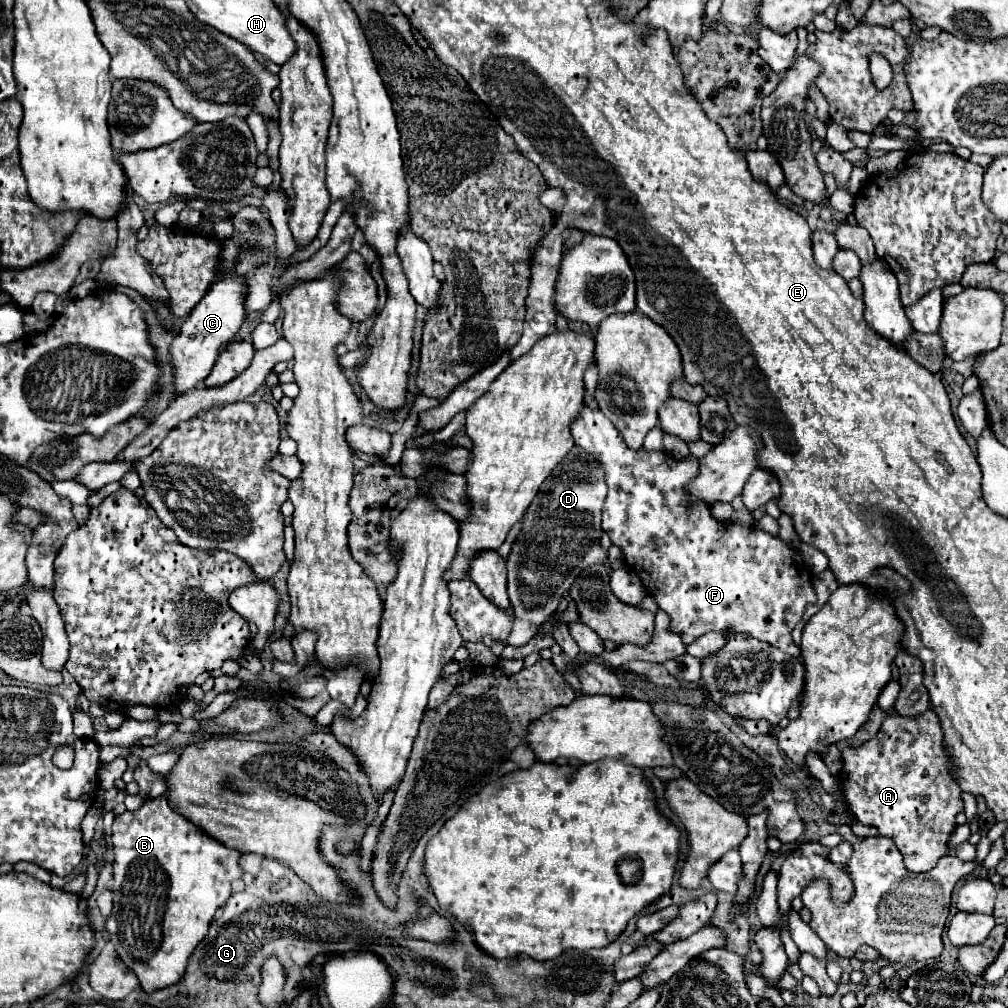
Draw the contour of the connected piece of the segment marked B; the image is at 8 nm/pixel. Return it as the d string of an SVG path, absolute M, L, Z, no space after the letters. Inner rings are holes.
M160 796L160 798L154 798L154 800L146 800L146 804L142 804L136 812L126 812L126 814L120 814L114 818L114 824L112 824L112 844L114 844L114 884L112 884L112 914L106 918L106 932L110 936L110 942L114 944L116 948L116 954L118 958L138 976L140 980L140 988L144 992L156 992L156 990L162 990L166 986L172 986L176 984L184 972L186 972L186 964L188 964L188 956L192 956L196 944L200 944L200 940L204 940L204 936L208 934L208 928L210 928L210 922L212 922L212 916L216 912L216 908L220 908L232 894L232 880L240 878L242 876L242 868L238 866L238 858L240 858L240 852L238 850L230 850L226 848L224 844L220 844L218 840L210 838L208 834L202 834L202 830L198 826L194 826L190 820L186 820L184 816L176 814L172 808L170 808L170 802L166 796Z

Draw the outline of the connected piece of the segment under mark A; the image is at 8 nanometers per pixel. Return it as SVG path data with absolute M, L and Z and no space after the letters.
M934 710L912 718L886 716L872 740L842 750L838 780L854 818L876 826L880 834L892 838L910 872L928 872L940 856L948 854L946 842L956 828L956 814L964 810L964 802L962 790L946 766L942 728Z

